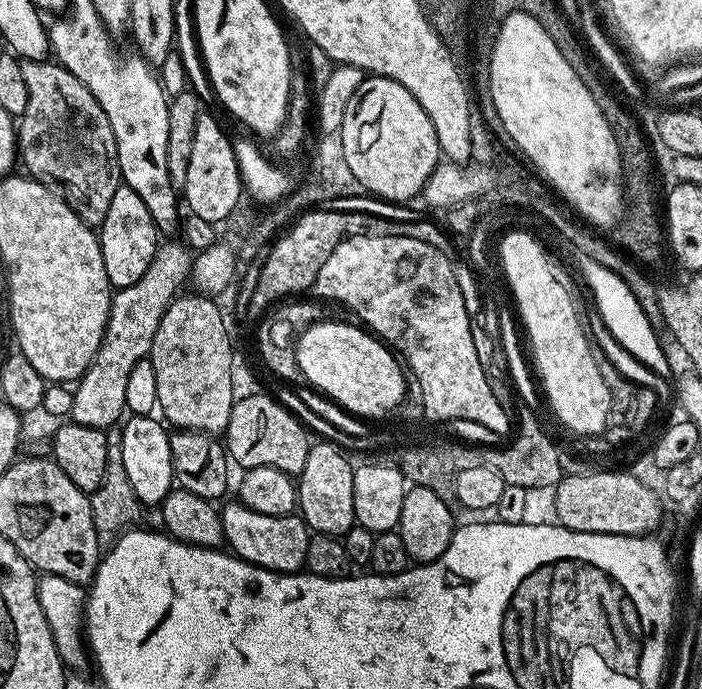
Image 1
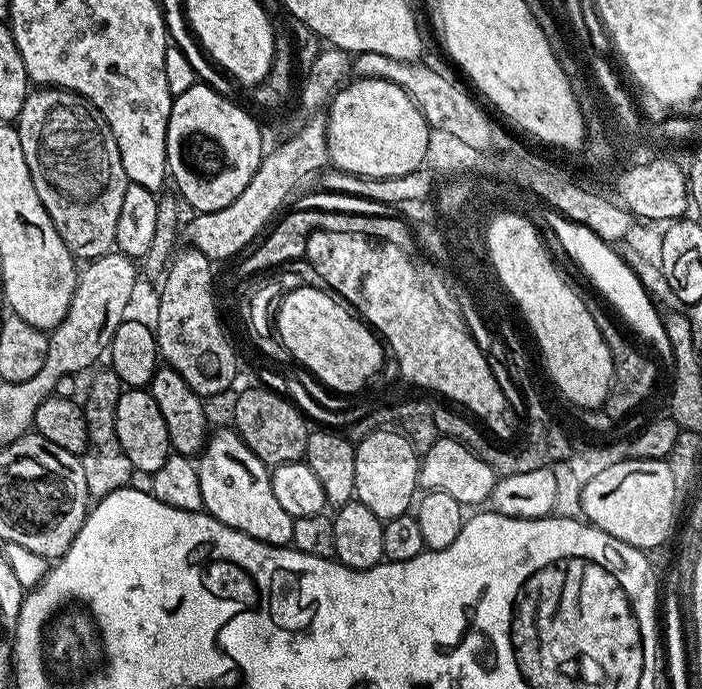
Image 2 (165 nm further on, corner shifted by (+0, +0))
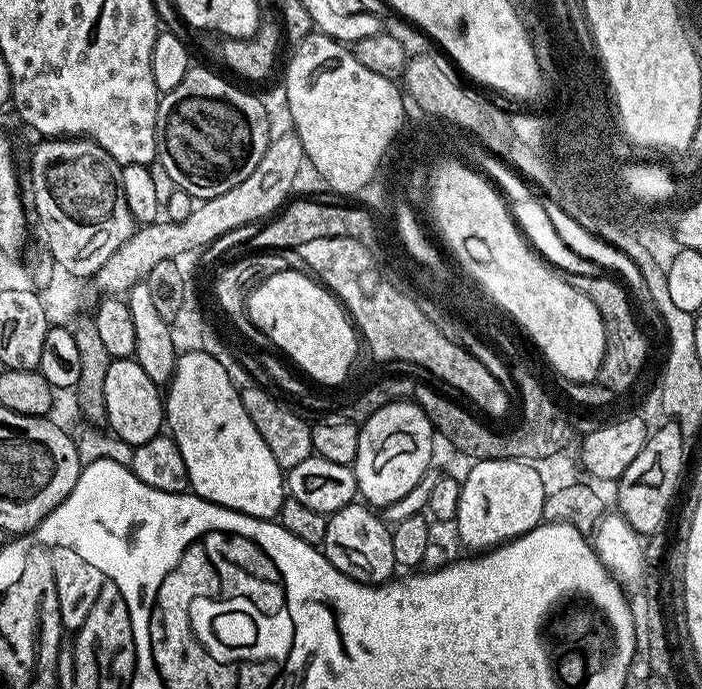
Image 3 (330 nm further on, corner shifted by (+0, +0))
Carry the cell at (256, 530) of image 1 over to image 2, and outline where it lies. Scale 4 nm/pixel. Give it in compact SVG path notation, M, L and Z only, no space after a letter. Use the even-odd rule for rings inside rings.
M235 430L213 431L198 457L198 467L203 511L242 534L250 534L250 538L258 538L258 542L291 545L294 517L286 514L278 498L274 498L269 465L248 449Z

